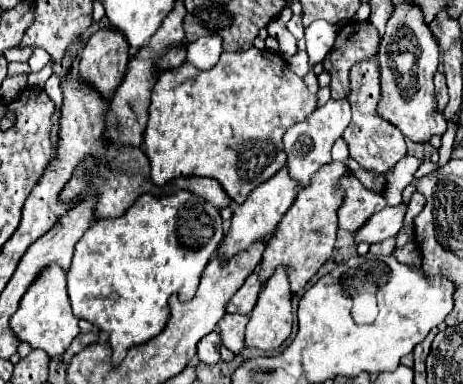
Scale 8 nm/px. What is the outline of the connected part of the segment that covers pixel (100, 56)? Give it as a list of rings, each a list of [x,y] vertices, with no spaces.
[[[99,30],[89,38],[81,52],[79,78],[109,100],[123,82],[127,62],[129,44],[123,34],[117,30]]]

